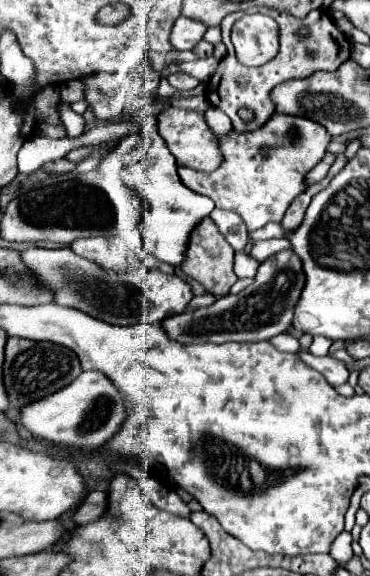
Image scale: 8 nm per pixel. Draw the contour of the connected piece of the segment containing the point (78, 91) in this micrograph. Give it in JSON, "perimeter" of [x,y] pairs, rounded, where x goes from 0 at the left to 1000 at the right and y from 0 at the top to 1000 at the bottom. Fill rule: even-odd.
{"perimeter":[[[195,139],[186,146],[170,146],[165,149],[162,170],[181,181],[195,182],[203,175],[214,175],[227,170],[227,146],[214,139]]]}

